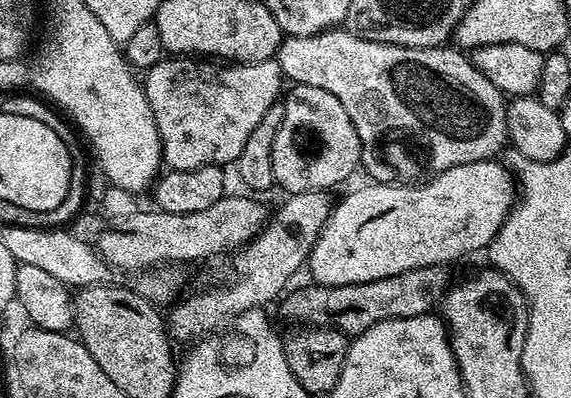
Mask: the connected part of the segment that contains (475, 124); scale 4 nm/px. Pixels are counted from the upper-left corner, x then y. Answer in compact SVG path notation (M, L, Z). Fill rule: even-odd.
M335 28L333 30L325 30L319 34L313 34L312 36L300 36L299 38L283 37L276 55L276 61L283 75L291 83L300 86L311 86L312 88L324 88L324 92L332 92L332 96L336 96L336 100L340 100L340 104L344 104L344 112L348 112L348 116L356 128L356 136L360 136L360 144L362 145L361 169L363 171L366 169L374 177L371 179L375 183L421 184L435 178L437 174L444 173L448 168L456 168L460 164L472 164L473 162L485 162L493 159L501 152L502 145L507 145L507 99L502 91L496 88L496 84L492 84L492 80L488 80L470 63L469 57L463 51L455 48L453 45L443 44L441 46L429 46L428 48L389 46L383 42L373 42L367 38L359 38L357 34L354 34L348 28Z

